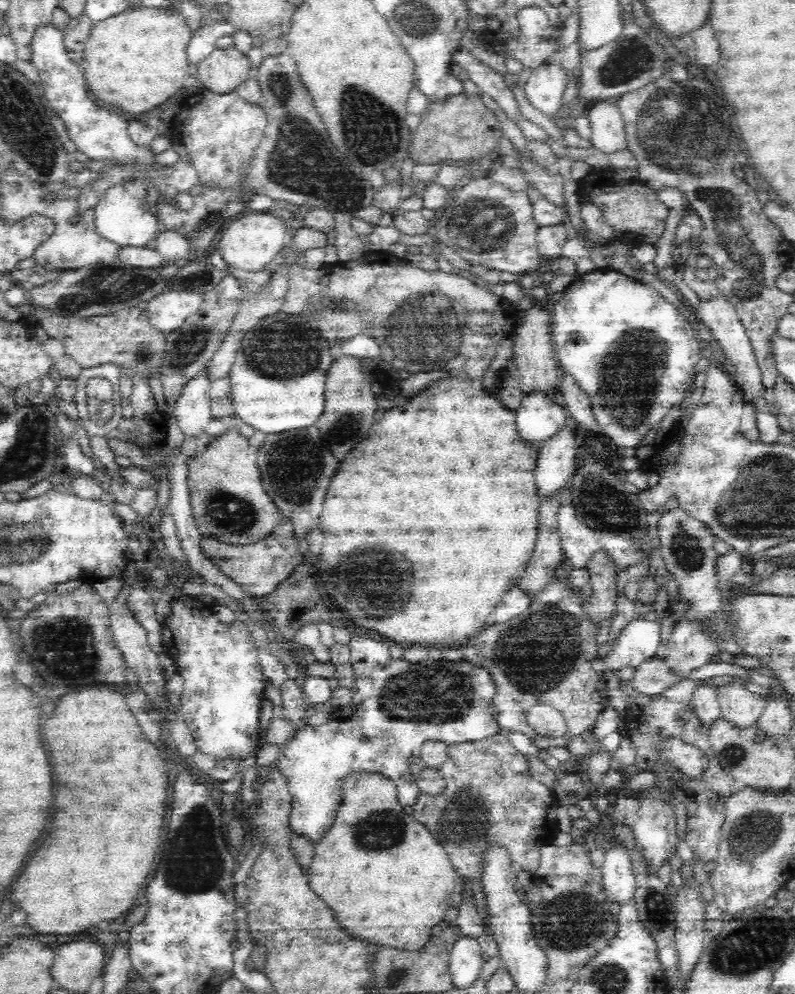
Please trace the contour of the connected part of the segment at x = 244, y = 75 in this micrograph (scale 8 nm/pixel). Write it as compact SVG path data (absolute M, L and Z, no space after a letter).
M225 47L224 50L215 48L197 64L196 77L198 86L207 86L218 94L226 94L253 77L253 70L246 53L235 47Z

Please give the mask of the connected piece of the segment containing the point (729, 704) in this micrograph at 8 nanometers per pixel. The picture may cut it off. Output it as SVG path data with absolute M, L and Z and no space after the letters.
M739 679L718 687L721 714L734 726L752 726L764 708L764 698L748 691Z

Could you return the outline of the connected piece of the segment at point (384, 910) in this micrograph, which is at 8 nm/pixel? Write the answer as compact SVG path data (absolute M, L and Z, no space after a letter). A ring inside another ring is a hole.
M365 774L363 777L348 778L347 786L347 801L341 806L335 825L315 845L308 868L308 884L312 892L324 904L328 904L334 920L346 936L356 938L368 946L418 952L430 940L432 929L450 908L450 894L461 877L432 832L398 805L396 786L392 781L378 774ZM388 846L396 846L394 854L386 850Z

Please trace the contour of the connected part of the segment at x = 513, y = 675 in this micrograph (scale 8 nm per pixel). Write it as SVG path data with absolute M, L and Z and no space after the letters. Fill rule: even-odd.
M566 577L555 578L538 592L529 607L518 616L504 624L494 624L484 632L476 634L461 645L465 660L491 671L498 686L498 693L493 698L492 710L499 728L526 734L542 750L555 747L567 747L572 739L592 731L601 710L608 705L607 681L593 667L593 661L602 651L598 647L600 623L596 622L584 610L578 591ZM546 704L555 706L566 719L567 730L562 736L540 736L527 723L527 712L531 706Z

